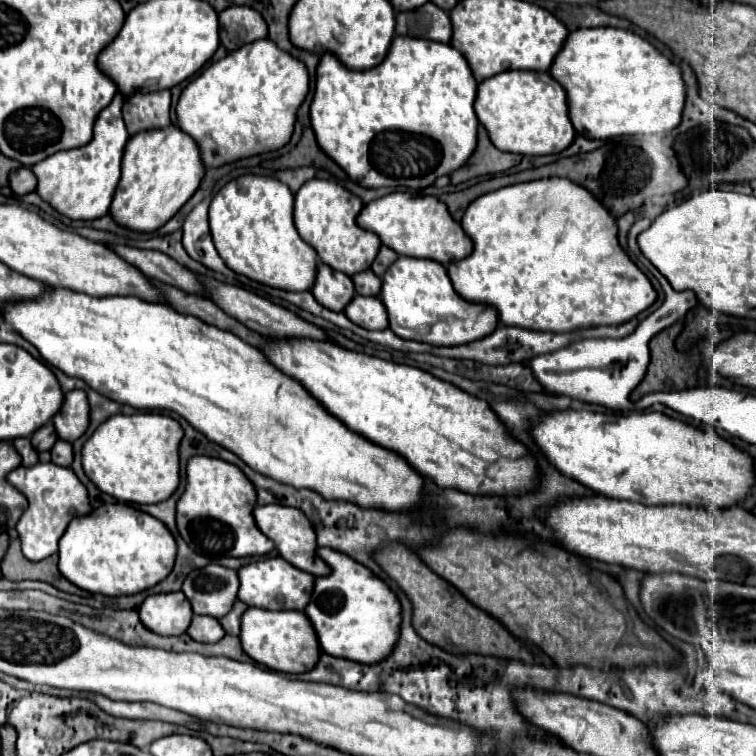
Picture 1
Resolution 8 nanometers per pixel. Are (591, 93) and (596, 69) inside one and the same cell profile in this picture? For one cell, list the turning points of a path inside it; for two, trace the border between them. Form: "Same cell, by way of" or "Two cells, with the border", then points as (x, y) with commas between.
Same cell, by way of (598, 93), (595, 86)

